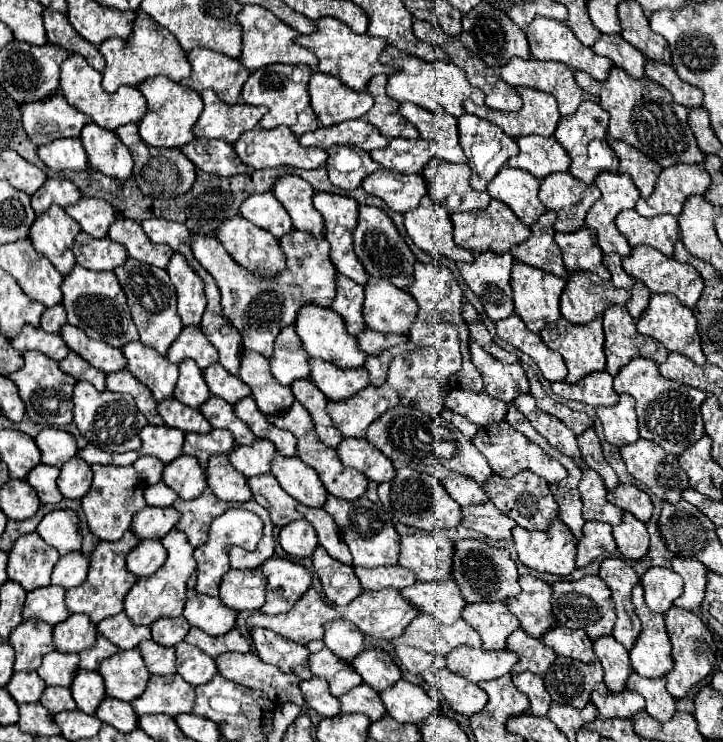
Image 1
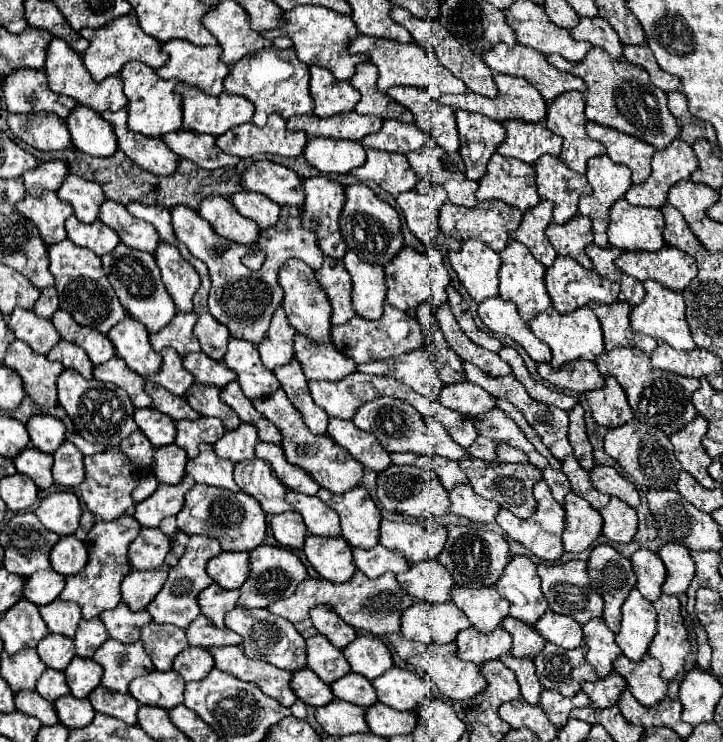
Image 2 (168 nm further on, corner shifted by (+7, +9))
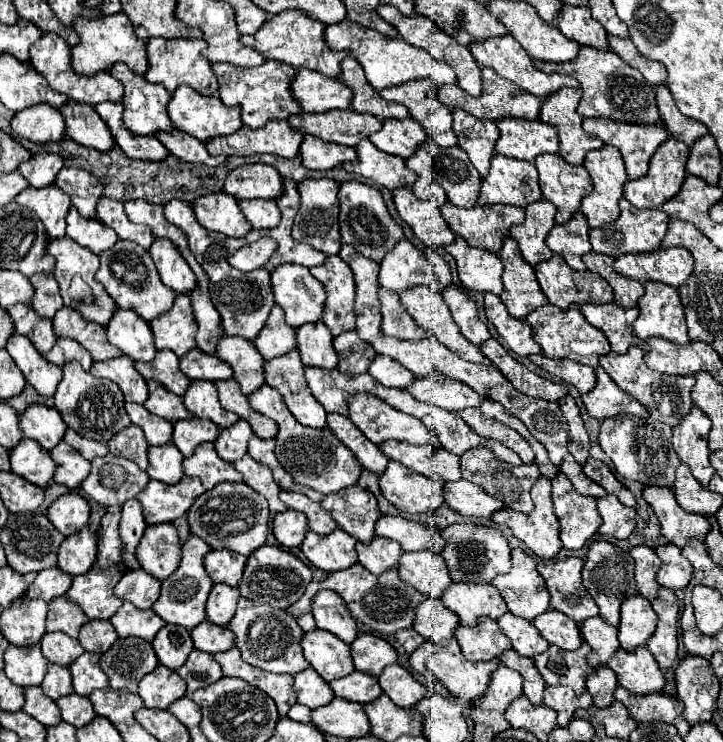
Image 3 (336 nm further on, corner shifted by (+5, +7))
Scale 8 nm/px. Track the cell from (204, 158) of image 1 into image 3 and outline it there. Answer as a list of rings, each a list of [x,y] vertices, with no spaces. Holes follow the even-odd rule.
[[[176,128],[170,130],[170,132],[158,132],[156,138],[166,146],[168,152],[172,152],[174,156],[178,156],[184,162],[200,162],[200,164],[206,164],[210,168],[226,162],[224,154],[222,156],[210,156],[206,152],[206,146],[200,140],[180,132]]]

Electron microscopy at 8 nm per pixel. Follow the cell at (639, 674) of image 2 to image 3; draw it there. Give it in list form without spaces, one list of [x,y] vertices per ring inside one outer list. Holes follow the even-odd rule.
[[[638,646],[632,652],[620,648],[608,666],[616,672],[618,684],[632,694],[652,694],[664,688],[664,674],[646,646]]]

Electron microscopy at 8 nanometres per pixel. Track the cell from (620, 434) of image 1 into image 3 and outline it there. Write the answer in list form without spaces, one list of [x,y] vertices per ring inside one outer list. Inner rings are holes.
[[[600,366],[594,370],[596,372],[596,386],[588,394],[582,396],[582,402],[588,410],[590,416],[604,420],[604,418],[614,418],[618,414],[630,414],[630,416],[648,416],[648,410],[640,406],[634,398],[630,398],[624,390],[620,390],[614,380],[602,370]]]

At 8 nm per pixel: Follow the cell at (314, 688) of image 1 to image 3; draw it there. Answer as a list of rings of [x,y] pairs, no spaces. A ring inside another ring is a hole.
[[[308,666],[306,670],[294,676],[294,690],[298,694],[298,702],[312,710],[326,706],[326,702],[334,698],[328,682],[322,680],[320,674],[312,666]]]

